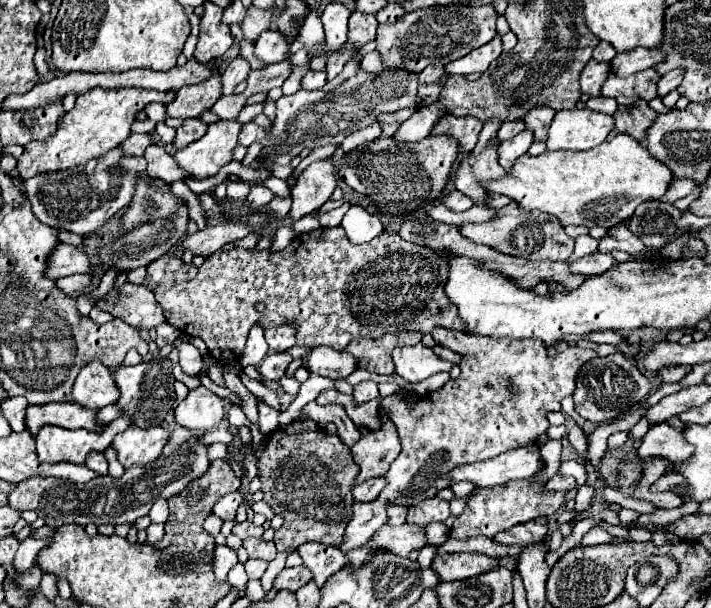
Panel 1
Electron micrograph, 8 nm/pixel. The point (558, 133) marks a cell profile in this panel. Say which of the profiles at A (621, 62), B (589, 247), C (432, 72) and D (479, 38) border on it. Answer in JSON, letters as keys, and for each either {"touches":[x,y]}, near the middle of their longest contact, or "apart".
{"A":"apart","B":"apart","C":"apart","D":"apart"}

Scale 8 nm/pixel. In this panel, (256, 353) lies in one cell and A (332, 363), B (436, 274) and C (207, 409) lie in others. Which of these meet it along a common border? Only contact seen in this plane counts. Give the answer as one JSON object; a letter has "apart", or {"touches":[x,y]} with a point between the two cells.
{"A":"apart","B":{"touches":[247,337]},"C":"apart"}

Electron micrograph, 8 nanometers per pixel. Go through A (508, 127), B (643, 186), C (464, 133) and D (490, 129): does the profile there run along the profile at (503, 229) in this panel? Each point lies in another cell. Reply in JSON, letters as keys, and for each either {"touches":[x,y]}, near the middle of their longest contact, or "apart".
{"A":"apart","B":{"touches":[539,210]},"C":"apart","D":"apart"}

